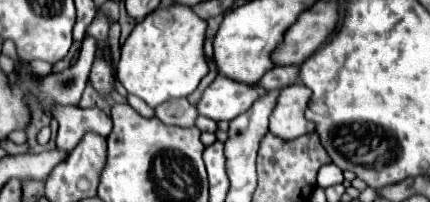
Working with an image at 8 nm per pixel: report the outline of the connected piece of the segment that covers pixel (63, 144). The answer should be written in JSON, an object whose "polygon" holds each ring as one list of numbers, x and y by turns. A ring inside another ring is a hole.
{"polygon":[[78,108,74,110,58,110,56,118,60,128,56,136,56,147,62,151,72,151,86,133,94,130,97,134,107,137,112,132,112,120,98,108]]}

